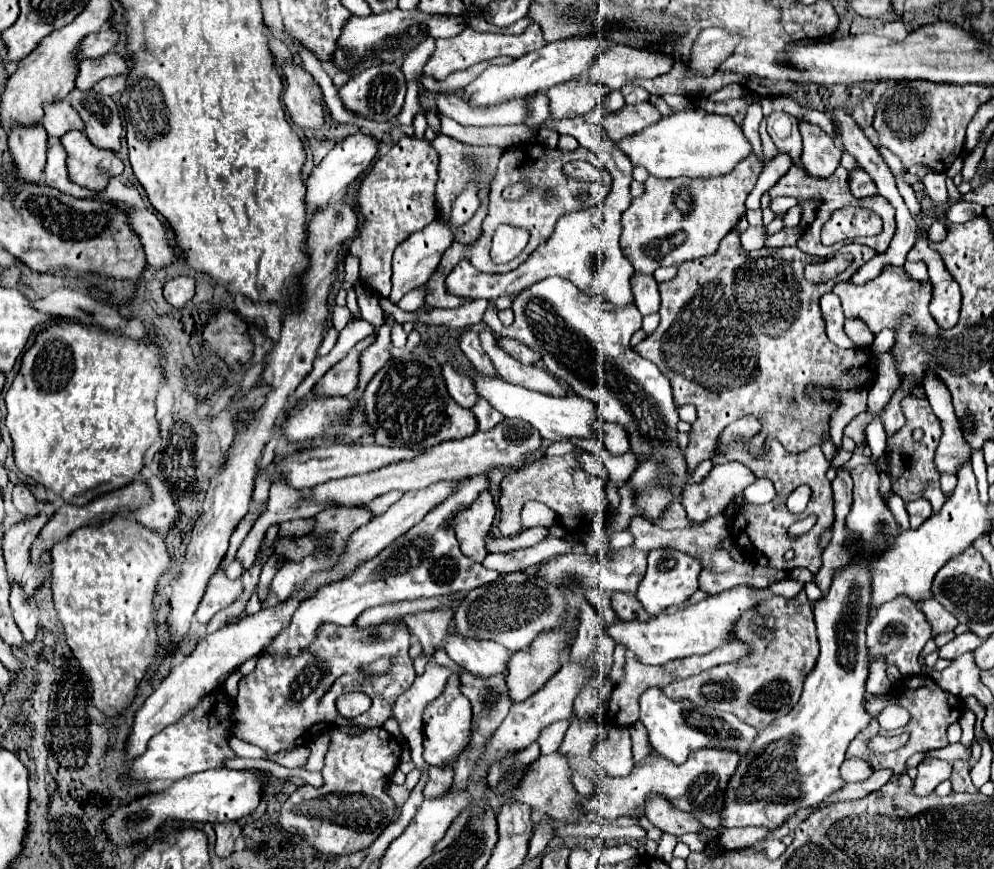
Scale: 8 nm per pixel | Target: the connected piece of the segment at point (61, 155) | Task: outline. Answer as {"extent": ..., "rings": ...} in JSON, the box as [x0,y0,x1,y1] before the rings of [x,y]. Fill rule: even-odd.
{"extent":[44,144,108,200],"rings":[[[54,144],[54,146],[48,148],[48,162],[46,162],[46,168],[44,168],[44,184],[54,186],[54,188],[58,188],[60,192],[70,194],[70,196],[74,196],[74,198],[96,198],[96,200],[104,198],[104,200],[108,200],[108,198],[104,196],[104,192],[102,192],[102,194],[90,194],[86,188],[70,182],[70,176],[68,176],[68,170],[66,170],[66,150],[62,150],[62,144]]]}

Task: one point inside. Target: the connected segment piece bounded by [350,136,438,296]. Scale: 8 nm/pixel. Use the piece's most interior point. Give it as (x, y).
(396, 199)

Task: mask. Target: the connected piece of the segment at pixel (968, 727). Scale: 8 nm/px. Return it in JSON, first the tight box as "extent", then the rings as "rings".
{"extent":[959,709,976,747],"rings":[[[965,709],[959,719],[959,724],[962,729],[962,741],[968,741],[968,747],[974,742],[974,724],[976,722],[976,716],[968,709]]]}

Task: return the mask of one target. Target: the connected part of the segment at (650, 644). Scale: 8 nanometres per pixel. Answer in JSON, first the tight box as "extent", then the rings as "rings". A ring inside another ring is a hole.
{"extent":[606,586,758,666],"rings":[[[736,586],[722,594],[708,596],[698,604],[686,604],[674,614],[658,614],[646,622],[614,622],[606,626],[606,634],[616,644],[634,652],[638,662],[650,664],[650,666],[686,658],[692,654],[708,654],[714,648],[718,648],[718,644],[728,640],[732,624],[742,612],[756,608],[758,604],[756,592],[758,590],[748,586]]]}

